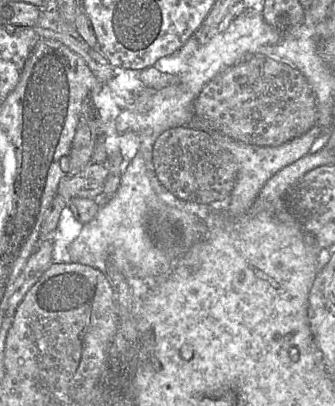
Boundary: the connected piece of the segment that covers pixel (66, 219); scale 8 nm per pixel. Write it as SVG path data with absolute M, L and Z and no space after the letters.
M67 202L61 212L57 227L52 234L52 263L61 264L69 262L68 247L79 236L83 226L74 218Z

